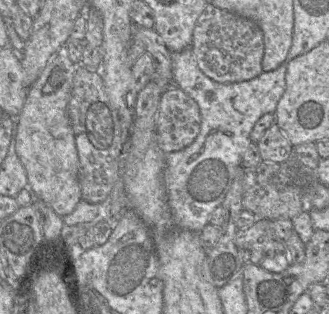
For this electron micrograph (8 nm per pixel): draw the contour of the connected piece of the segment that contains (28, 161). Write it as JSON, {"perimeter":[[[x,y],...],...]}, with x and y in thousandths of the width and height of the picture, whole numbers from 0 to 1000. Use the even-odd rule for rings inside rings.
{"perimeter":[[[201,143],[161,175],[119,245],[85,283],[70,344],[49,376],[49,487],[76,532],[85,596],[185,691],[222,675],[249,637],[240,583],[240,500],[207,366],[231,207],[213,191]]]}

